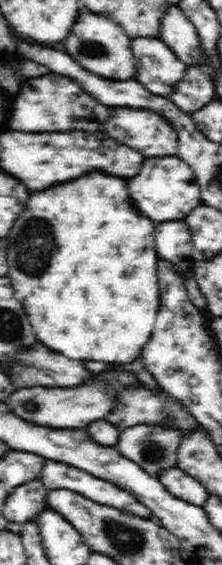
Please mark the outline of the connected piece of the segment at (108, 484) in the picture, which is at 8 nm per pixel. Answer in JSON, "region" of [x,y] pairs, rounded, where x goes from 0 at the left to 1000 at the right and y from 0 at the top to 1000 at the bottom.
{"region":[[[203,812],[176,850],[194,853],[216,869],[261,867],[261,864],[342,867],[342,873],[401,883],[414,881],[414,888],[450,890],[450,894],[590,906],[622,917],[689,915],[689,904],[658,899],[653,892],[640,892],[554,862],[505,857],[505,851],[432,846],[432,841],[414,842],[396,834],[342,832],[279,818]]]}

